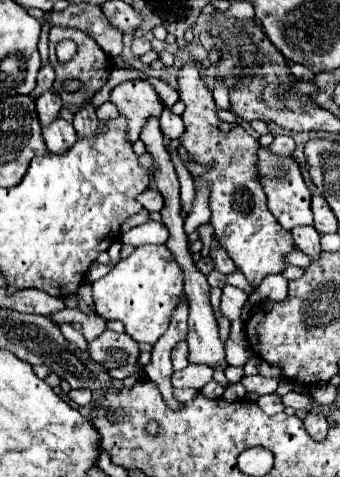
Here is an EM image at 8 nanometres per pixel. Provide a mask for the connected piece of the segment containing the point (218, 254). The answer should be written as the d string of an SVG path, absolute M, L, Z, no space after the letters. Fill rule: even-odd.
M213 241L213 245L211 245L211 257L213 257L213 261L215 261L215 269L217 269L219 273L223 273L223 275L229 275L229 273L237 271L237 267L235 267L235 263L231 263L229 255L227 255L221 247L217 247L215 243L217 243L217 241Z

